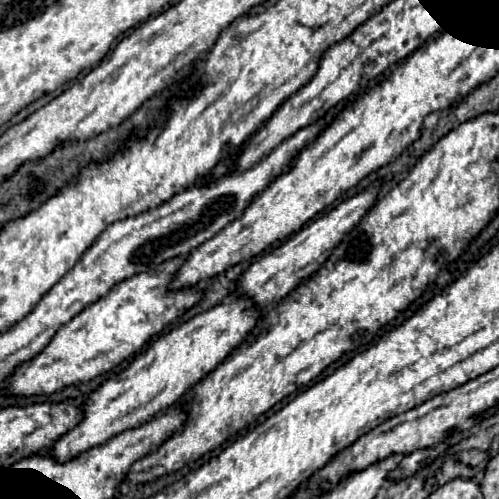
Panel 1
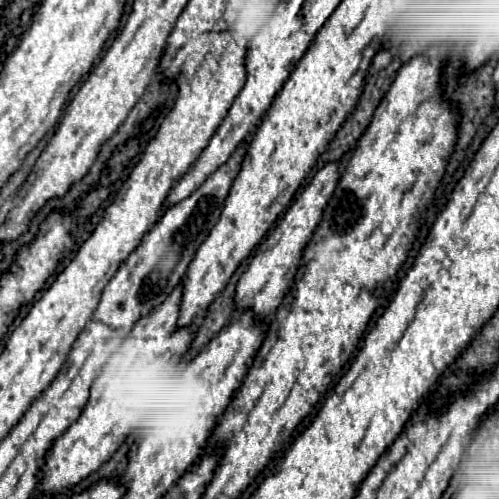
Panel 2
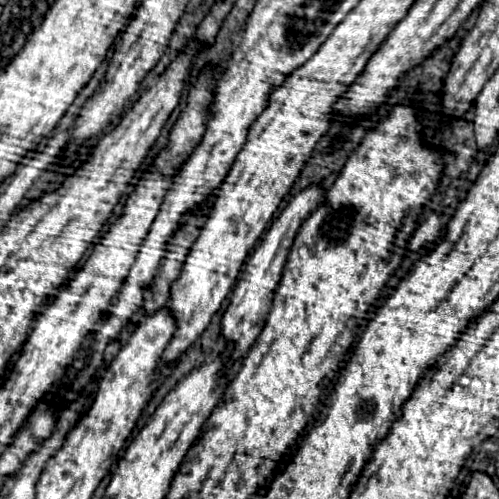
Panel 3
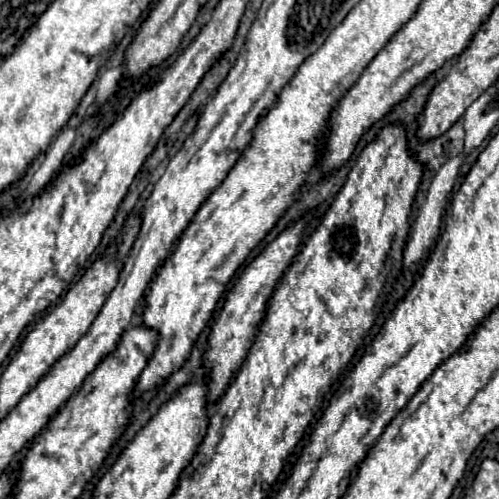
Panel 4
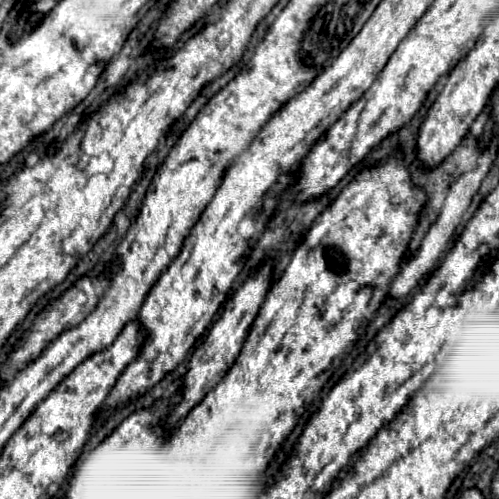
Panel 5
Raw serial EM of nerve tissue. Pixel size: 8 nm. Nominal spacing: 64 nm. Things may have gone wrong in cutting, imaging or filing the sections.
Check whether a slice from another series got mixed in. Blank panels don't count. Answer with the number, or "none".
none

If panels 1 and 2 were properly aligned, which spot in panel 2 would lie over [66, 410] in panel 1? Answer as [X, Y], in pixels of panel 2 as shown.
[123, 470]

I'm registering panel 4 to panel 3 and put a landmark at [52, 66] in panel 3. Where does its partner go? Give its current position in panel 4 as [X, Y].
[50, 65]

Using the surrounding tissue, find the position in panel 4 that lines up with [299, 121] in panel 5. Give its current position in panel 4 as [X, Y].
[297, 110]

